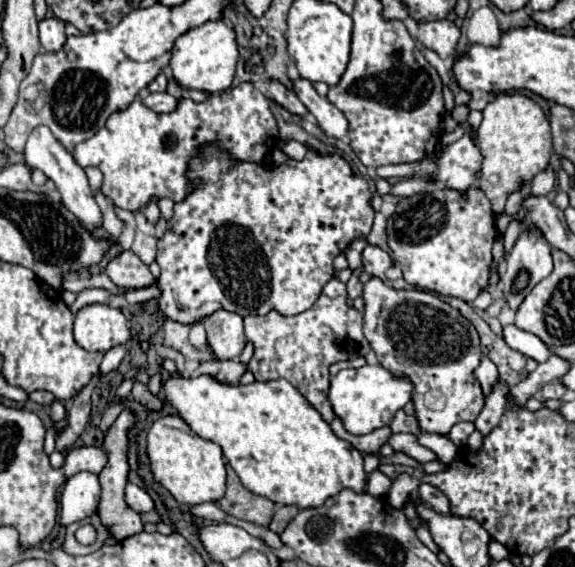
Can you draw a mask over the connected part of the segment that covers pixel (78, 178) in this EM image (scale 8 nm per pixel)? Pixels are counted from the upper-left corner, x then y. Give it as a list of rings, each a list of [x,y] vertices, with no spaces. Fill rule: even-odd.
[[[38,126],[30,132],[28,140],[26,140],[26,146],[24,146],[24,160],[30,168],[40,168],[58,188],[58,192],[62,194],[62,204],[88,228],[96,228],[100,226],[102,222],[102,214],[100,214],[100,208],[98,204],[94,202],[94,194],[90,190],[90,184],[88,184],[88,178],[86,178],[86,172],[84,168],[74,160],[72,152],[68,152],[56,138],[54,134],[50,132],[48,126]]]

